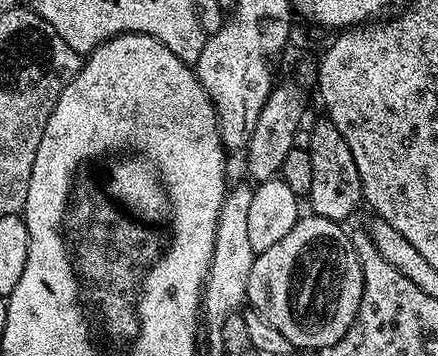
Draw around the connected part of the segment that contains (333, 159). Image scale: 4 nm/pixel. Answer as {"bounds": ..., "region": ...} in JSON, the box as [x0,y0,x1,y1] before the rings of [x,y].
{"bounds":[308,117,363,223],"region":[[[322,117],[310,131],[310,152],[312,163],[312,185],[308,194],[309,210],[315,215],[342,223],[363,202],[362,182],[356,169],[356,161],[352,158],[352,149],[348,149],[348,141],[340,137],[340,129],[332,125],[329,119]]]}

